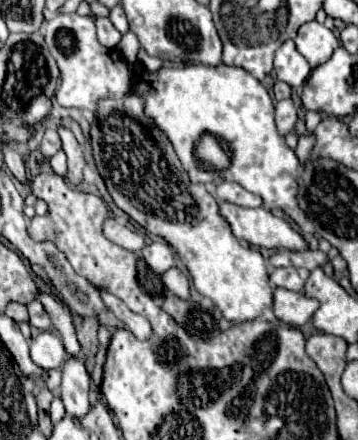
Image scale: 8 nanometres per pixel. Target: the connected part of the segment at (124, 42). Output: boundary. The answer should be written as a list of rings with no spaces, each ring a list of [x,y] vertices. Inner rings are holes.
[[[127,31],[123,35],[123,39],[119,41],[117,49],[123,51],[123,57],[125,57],[127,63],[135,63],[137,61],[137,51],[139,51],[139,41],[137,41],[137,37],[131,31]]]

